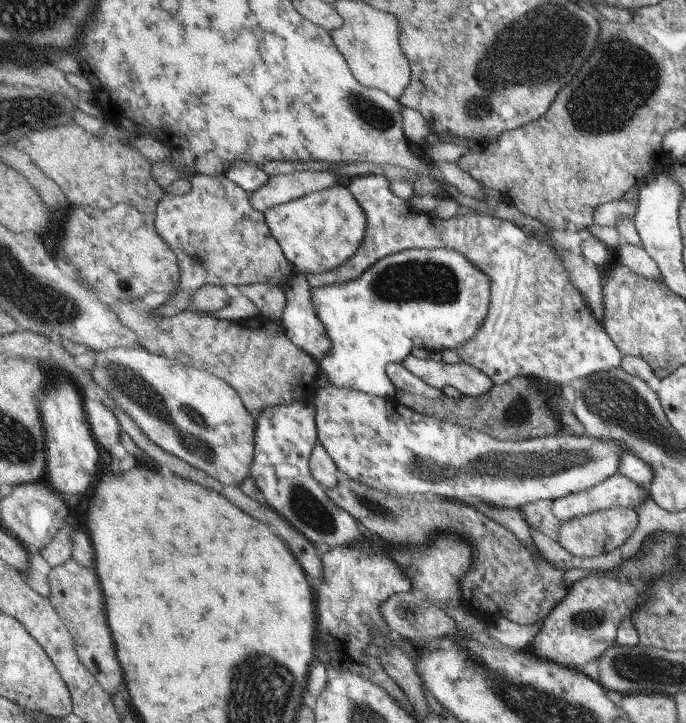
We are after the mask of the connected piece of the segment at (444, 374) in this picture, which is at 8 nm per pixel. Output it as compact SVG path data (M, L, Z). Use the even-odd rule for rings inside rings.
M409 355L403 365L427 384L440 389L451 386L464 396L482 396L492 388L492 382L484 372L463 361L449 364Z

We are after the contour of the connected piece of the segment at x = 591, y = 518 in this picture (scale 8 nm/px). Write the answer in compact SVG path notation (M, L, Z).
M610 508L604 511L597 511L590 515L585 515L584 518L576 520L574 524L572 520L566 520L558 524L557 530L559 531L558 542L564 550L576 557L592 556L604 550L616 550L620 548L636 530L638 524L638 514L632 508Z

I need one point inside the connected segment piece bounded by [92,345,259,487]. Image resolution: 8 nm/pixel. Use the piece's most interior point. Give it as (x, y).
(192, 413)

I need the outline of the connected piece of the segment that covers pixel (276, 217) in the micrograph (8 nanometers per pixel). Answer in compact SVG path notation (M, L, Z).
M340 184L272 208L267 213L267 222L292 262L294 271L304 276L324 274L339 268L356 254L366 230L364 210L349 188Z

